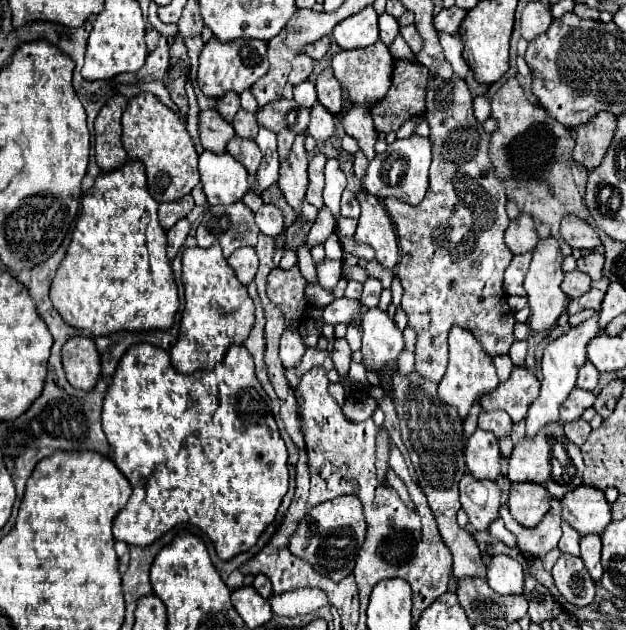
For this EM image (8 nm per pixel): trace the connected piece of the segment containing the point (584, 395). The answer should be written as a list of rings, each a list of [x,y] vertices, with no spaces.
[[[575,388],[561,406],[561,422],[573,422],[573,420],[581,418],[583,410],[589,408],[593,404],[593,400],[595,400],[593,392]]]

